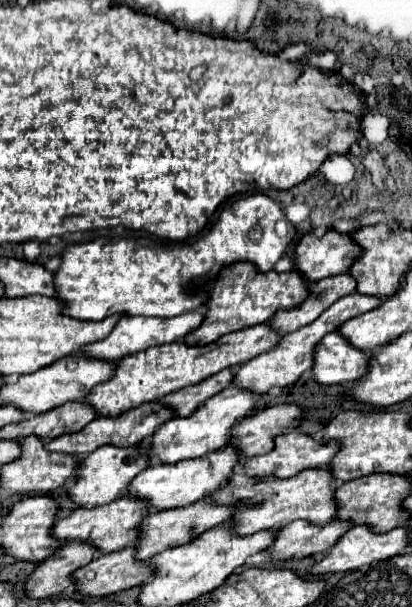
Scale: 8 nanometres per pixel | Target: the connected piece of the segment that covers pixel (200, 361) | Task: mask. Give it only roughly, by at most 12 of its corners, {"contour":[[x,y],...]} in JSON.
{"contour":[[266,323],[206,347],[182,341],[118,359],[84,401],[96,417],[242,365],[282,339]]}

